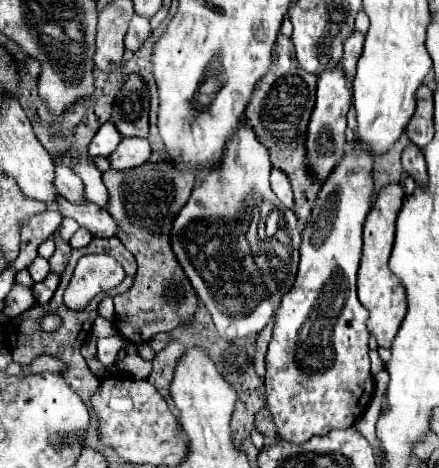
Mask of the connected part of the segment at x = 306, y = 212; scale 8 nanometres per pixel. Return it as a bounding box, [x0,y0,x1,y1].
[245,35,321,223]

